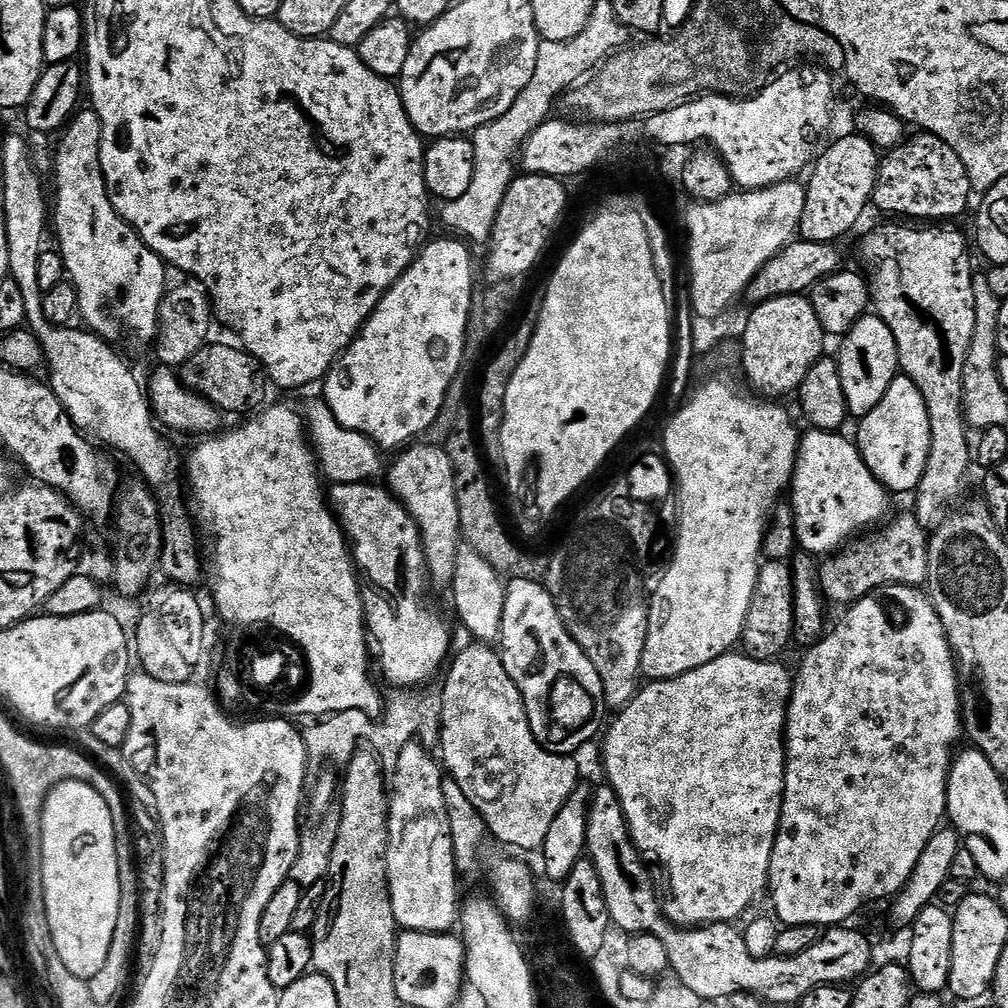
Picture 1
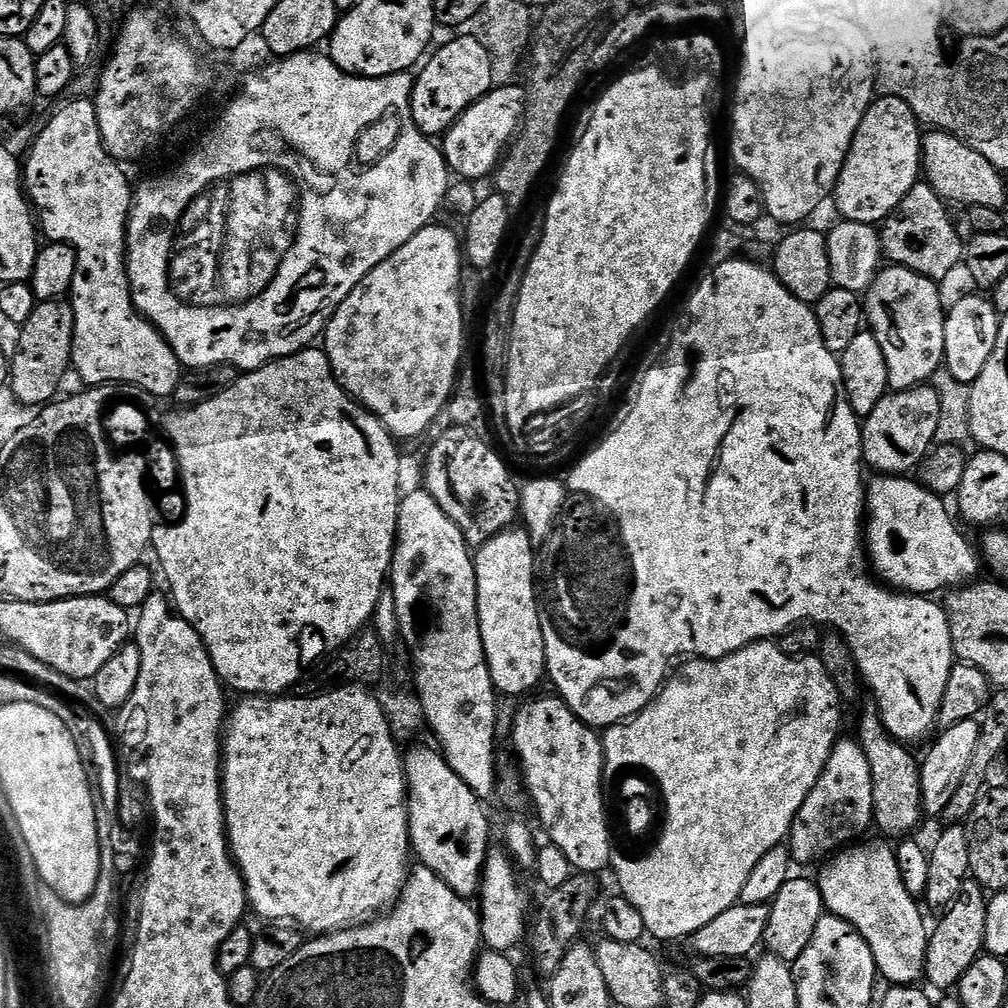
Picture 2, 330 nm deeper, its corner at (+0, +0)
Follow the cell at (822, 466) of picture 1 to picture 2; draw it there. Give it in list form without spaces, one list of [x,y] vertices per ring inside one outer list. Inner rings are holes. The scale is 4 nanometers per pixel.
[[[880,474],[872,479],[869,479],[866,484],[866,555],[870,561],[871,571],[875,573],[887,587],[901,592],[911,592],[914,596],[931,597],[933,594],[936,594],[932,592],[942,591],[941,593],[943,593],[945,590],[959,588],[977,579],[976,571],[982,568],[981,557],[973,545],[972,548],[968,545],[967,538],[960,533],[959,526],[952,521],[952,516],[948,513],[947,506],[944,505],[947,503],[945,503],[941,497],[924,487],[923,484],[917,482],[915,479],[909,478],[904,474]]]

